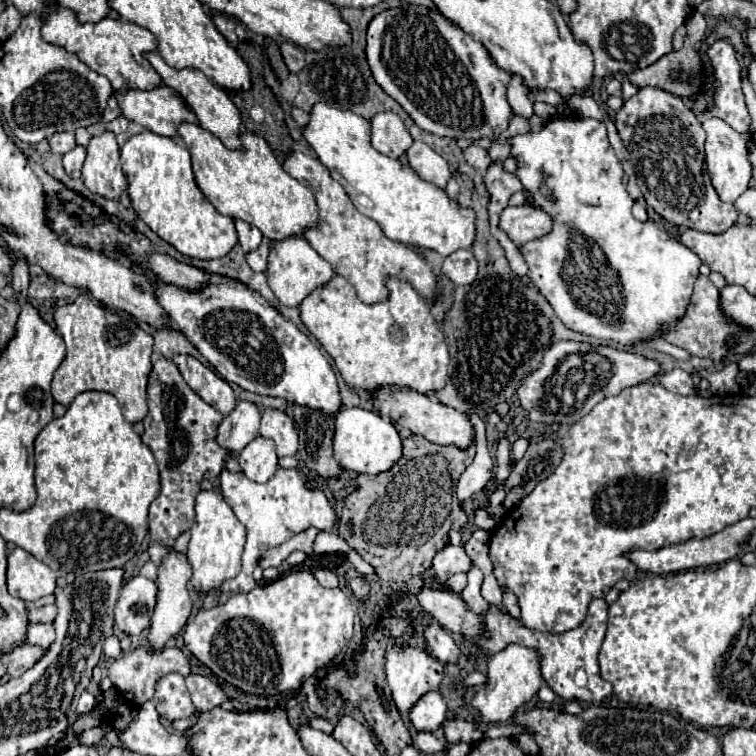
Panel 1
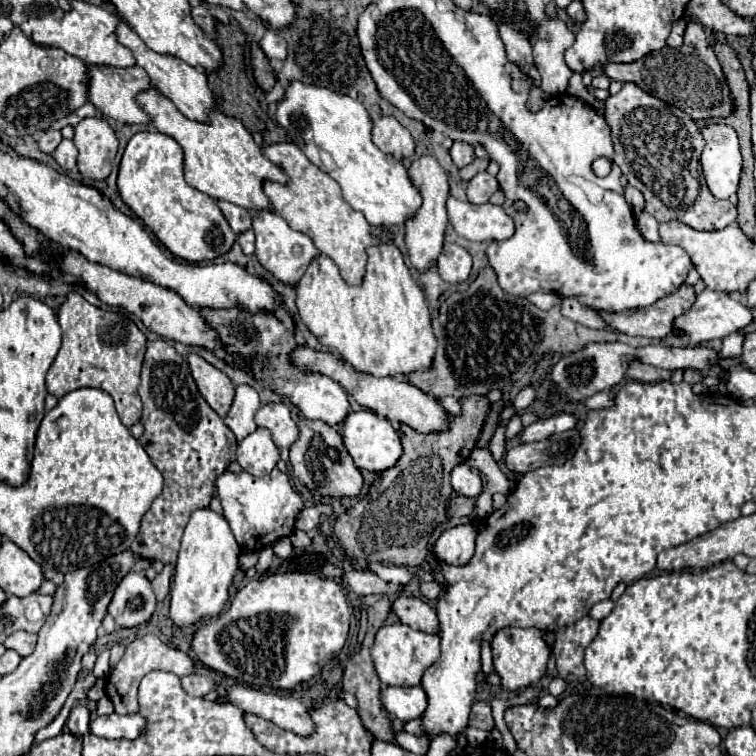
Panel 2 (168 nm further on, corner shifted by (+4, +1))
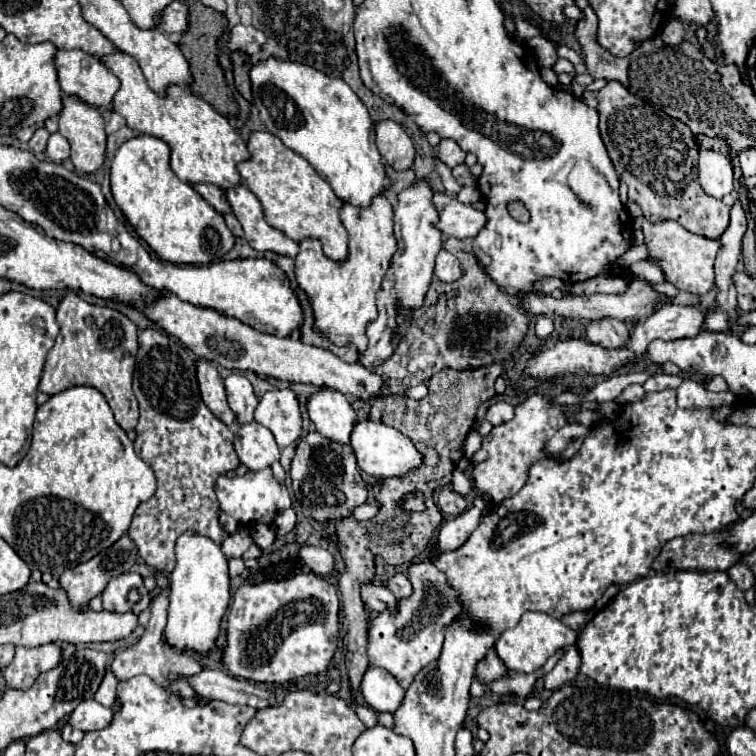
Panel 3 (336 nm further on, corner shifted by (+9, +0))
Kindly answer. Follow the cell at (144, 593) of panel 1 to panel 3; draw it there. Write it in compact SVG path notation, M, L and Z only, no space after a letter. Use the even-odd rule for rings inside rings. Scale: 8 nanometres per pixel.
M127 572L113 578L107 584L101 598L103 598L103 608L107 612L117 612L117 614L125 612L139 614L151 604L149 592L143 586L143 578L137 572Z

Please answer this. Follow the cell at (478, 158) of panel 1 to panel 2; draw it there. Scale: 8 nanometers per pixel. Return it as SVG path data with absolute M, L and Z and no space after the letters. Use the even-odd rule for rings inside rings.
M454 141L454 145L450 147L450 155L452 155L452 161L458 169L466 167L468 163L472 163L476 159L474 147L470 143L460 143L460 141Z

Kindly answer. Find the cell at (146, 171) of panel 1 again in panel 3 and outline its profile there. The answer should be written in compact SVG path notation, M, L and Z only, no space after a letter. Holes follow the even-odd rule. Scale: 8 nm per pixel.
M143 134L127 140L115 154L111 164L111 192L117 206L123 210L135 232L157 252L157 256L165 262L173 264L209 264L221 260L235 244L233 234L225 226L223 216L209 204L205 198L189 184L177 178L177 174L169 166L171 148L155 136Z

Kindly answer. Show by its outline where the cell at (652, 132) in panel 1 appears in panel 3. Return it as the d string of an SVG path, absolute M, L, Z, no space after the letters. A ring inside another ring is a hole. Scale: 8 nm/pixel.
M607 82L603 90L597 92L597 112L599 112L599 128L601 138L607 146L609 158L619 174L619 178L629 186L629 200L637 202L643 210L643 216L649 222L661 222L661 220L677 220L681 226L685 226L693 234L701 234L707 238L719 238L725 228L729 226L729 212L731 208L723 204L717 198L707 196L697 180L697 152L699 146L695 142L693 132L687 124L683 124L677 118L667 116L661 110L655 110L653 106L645 104L637 96L633 96L623 84L619 82Z

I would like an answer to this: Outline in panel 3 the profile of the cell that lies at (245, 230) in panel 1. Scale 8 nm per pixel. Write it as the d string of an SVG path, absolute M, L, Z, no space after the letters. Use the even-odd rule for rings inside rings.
M197 184L197 186L193 186L219 214L229 214L231 212L231 204L229 204L229 200L227 200L227 196L225 196L225 192L221 190L221 188L217 188L217 186L213 186L213 184Z

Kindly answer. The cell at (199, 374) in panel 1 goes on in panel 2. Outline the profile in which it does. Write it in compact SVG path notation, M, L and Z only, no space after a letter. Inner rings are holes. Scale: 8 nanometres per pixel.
M196 353L188 355L188 363L192 369L192 377L194 377L202 397L206 399L206 403L220 417L226 417L230 411L230 405L234 401L234 385L228 379L228 375L218 371L214 365L210 365L206 359L202 359Z

